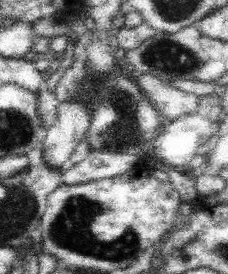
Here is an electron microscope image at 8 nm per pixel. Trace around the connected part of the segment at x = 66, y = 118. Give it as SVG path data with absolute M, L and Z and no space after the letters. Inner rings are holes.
M78 102L58 104L57 120L46 132L42 146L42 162L47 168L66 170L74 149L89 128L89 121L90 114Z

